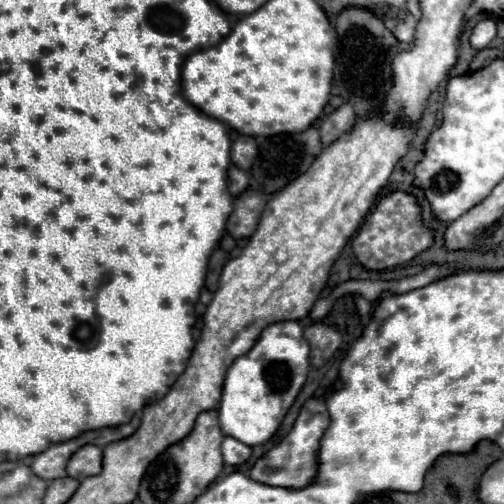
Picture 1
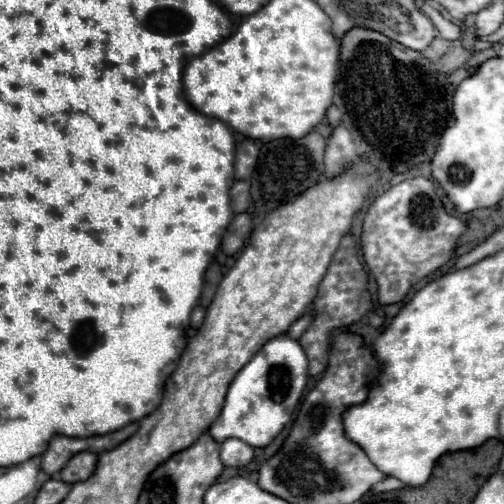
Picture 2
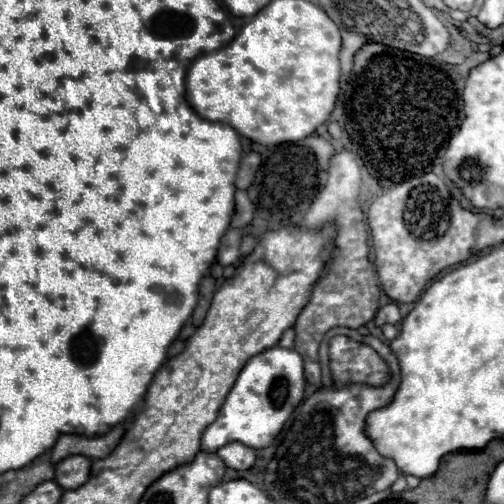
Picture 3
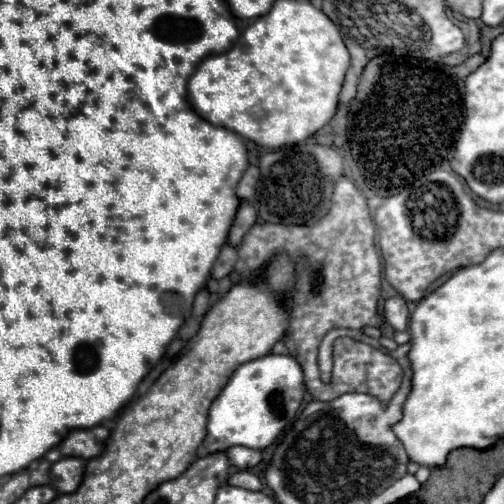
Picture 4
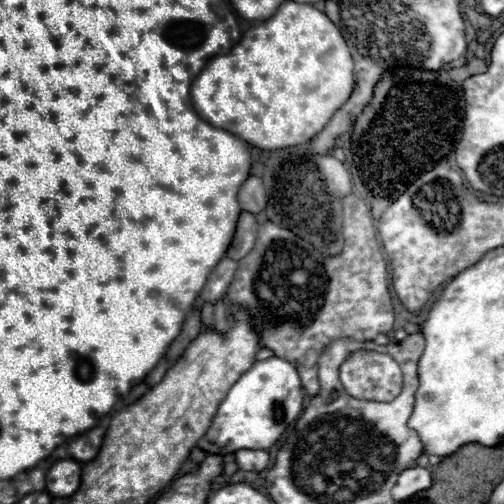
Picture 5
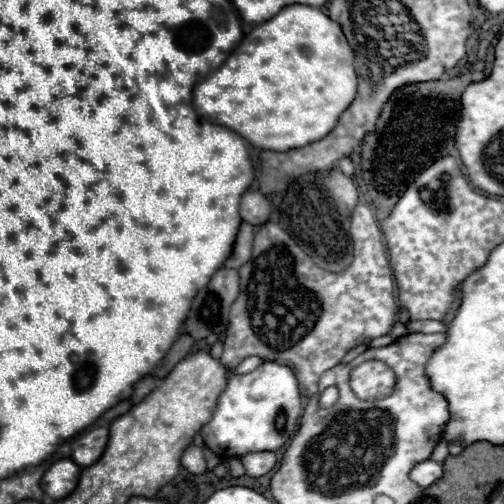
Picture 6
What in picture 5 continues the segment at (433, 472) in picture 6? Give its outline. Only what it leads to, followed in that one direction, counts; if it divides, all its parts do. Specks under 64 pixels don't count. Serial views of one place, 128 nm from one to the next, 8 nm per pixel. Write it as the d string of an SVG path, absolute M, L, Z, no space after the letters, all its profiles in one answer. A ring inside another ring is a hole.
M418 466L408 468L408 470L404 470L400 474L396 486L392 488L392 498L396 502L406 500L406 498L414 496L420 490L430 488L430 484L432 484L432 476L430 476L430 470L428 468L418 468Z

